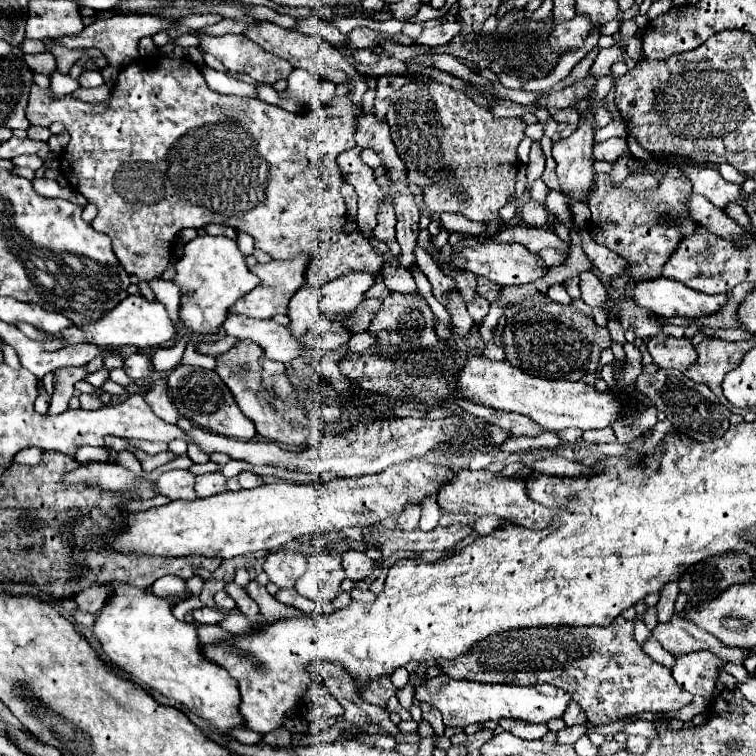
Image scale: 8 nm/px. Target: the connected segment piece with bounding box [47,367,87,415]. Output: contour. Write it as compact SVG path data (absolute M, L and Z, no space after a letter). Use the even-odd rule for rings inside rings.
M61 367L53 371L53 401L47 415L57 415L67 411L67 403L73 397L73 385L87 375L85 367Z

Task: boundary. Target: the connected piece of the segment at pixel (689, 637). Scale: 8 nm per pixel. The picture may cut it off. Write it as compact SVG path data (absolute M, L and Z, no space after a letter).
M675 613L669 623L659 623L651 635L675 657L691 653L691 651L701 651L707 649L723 659L729 659L729 663L743 663L747 653L745 649L731 649L725 647L715 635L701 631L695 627L691 621L687 621L681 613Z

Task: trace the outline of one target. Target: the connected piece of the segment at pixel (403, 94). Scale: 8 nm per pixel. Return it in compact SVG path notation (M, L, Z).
M423 83L421 85L421 91L395 91L389 95L389 111L387 111L387 125L391 129L391 139L395 143L395 149L399 153L399 159L405 163L405 169L407 169L407 179L409 183L421 187L423 191L423 203L427 207L429 213L459 213L459 215L465 215L467 219L471 221L481 221L481 223L491 223L491 221L497 221L499 219L499 209L507 203L507 199L513 195L515 191L515 175L519 171L519 159L517 159L517 145L521 143L521 139L525 137L525 127L527 123L523 119L497 119L491 111L487 111L487 107L475 103L473 99L469 99L463 91L453 91L453 87L449 85L441 85L441 83Z

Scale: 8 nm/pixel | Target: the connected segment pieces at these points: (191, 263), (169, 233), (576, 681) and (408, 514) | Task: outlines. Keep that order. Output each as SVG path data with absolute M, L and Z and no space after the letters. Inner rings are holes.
M199 235L183 249L183 257L175 263L173 283L181 289L181 321L197 335L217 335L219 327L227 319L229 307L245 293L249 293L259 279L247 269L245 257L237 243L227 237Z
M151 55L151 57L141 57L135 63L127 65L125 69L119 71L115 89L113 89L113 97L111 101L105 103L83 103L73 99L71 95L63 97L63 99L53 99L51 89L41 89L37 85L31 87L31 97L29 97L29 105L27 105L27 119L31 121L31 125L41 125L41 127L49 127L53 121L59 121L65 125L67 133L71 135L69 141L69 149L65 149L59 157L61 163L61 175L81 193L87 197L89 203L93 203L97 207L97 217L91 221L91 227L99 233L105 233L111 237L113 241L113 253L119 259L119 263L123 265L123 269L129 275L137 275L143 281L151 281L157 279L165 267L169 265L171 254L177 233L185 227L205 227L209 223L223 223L227 227L233 227L237 231L245 231L255 239L255 247L265 251L267 255L271 255L273 259L291 259L293 255L301 253L301 251L309 251L315 255L315 263L311 265L309 273L307 273L307 285L309 287L321 287L333 279L337 279L339 275L351 273L351 271L369 271L369 273L377 273L383 267L383 257L375 253L373 245L369 239L365 239L363 235L359 235L357 231L351 233L343 233L343 227L347 223L347 207L345 207L345 199L341 195L341 185L343 175L339 171L337 165L337 157L339 153L353 149L355 143L355 115L359 115L359 105L355 105L347 95L335 95L330 103L322 103L312 98L312 110L301 113L289 113L277 105L269 105L261 99L249 99L249 97L229 97L229 95L219 95L215 91L211 91L203 79L201 69L187 61L185 57L177 59L177 57L163 57L163 55Z
M617 617L607 627L521 627L503 631L475 643L467 655L459 655L459 659L451 661L439 659L437 665L451 679L507 685L555 685L581 705L591 725L613 723L641 711L677 711L693 699L691 693L675 683L667 667L643 653L633 639L633 623L623 617ZM639 687L641 695L635 695Z
M407 505L405 511L399 515L399 527L409 531L409 529L417 529L419 527L419 515L421 515L421 507L417 505Z

